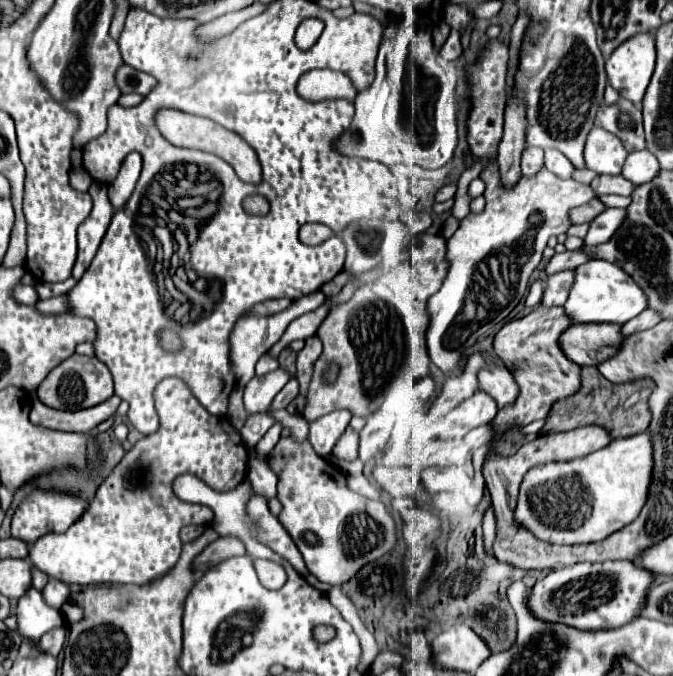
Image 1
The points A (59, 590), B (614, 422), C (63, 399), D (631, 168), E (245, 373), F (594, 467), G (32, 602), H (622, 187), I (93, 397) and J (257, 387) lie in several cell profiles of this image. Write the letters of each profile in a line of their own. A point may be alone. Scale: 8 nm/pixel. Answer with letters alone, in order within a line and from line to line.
A
B
C I
D
E
F
G
H
J

